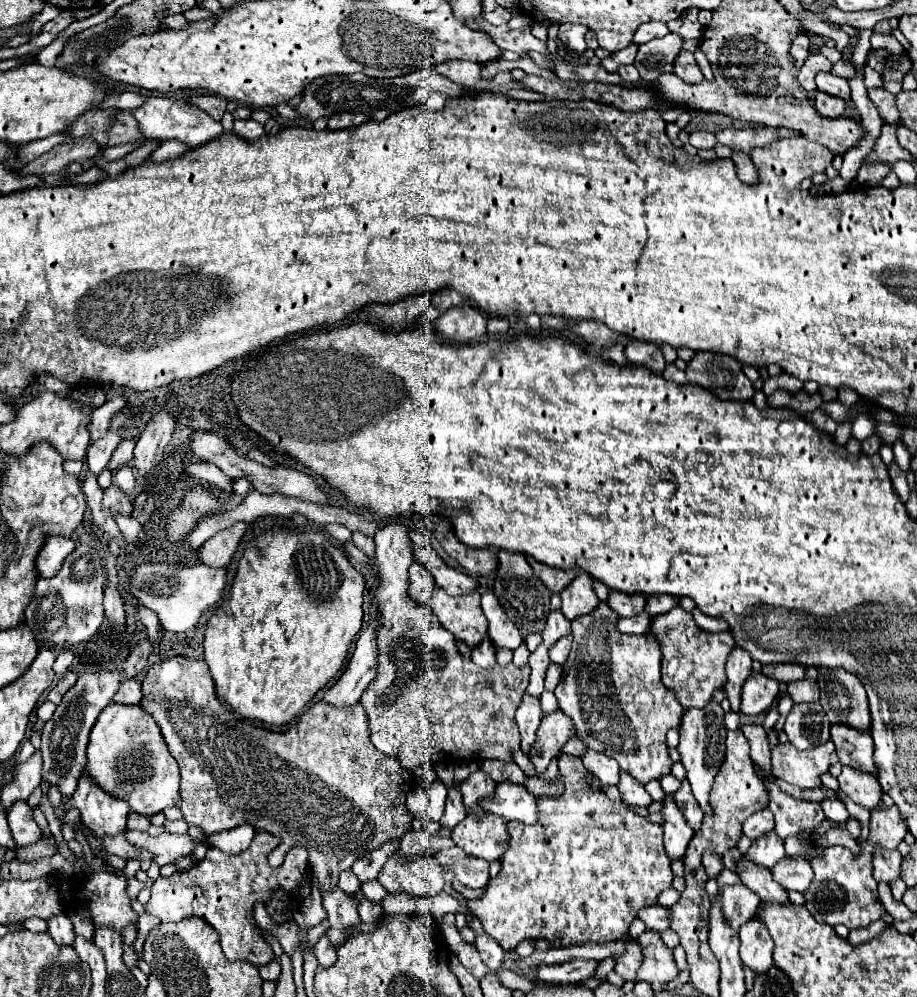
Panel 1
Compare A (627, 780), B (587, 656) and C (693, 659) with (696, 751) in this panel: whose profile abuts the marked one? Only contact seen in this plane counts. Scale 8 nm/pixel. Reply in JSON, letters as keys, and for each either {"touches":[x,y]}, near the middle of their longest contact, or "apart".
{"A":"apart","B":{"touches":[679,718]},"C":{"touches":[694,707]}}

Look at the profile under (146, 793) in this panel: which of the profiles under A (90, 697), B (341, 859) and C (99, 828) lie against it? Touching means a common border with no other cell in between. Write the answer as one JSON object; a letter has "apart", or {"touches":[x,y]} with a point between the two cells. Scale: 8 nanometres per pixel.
{"A":{"touches":[88,736]},"B":{"touches":[167,748]},"C":{"touches":[107,792]}}

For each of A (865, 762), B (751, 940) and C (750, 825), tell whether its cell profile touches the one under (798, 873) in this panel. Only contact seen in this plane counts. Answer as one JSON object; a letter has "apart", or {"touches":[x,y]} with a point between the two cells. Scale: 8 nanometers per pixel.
{"A":"apart","B":"apart","C":"apart"}

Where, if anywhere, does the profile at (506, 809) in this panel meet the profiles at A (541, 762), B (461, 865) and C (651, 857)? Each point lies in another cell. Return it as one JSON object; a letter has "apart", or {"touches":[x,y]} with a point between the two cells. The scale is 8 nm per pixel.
{"A":"apart","B":"apart","C":{"touches":[531,823]}}

